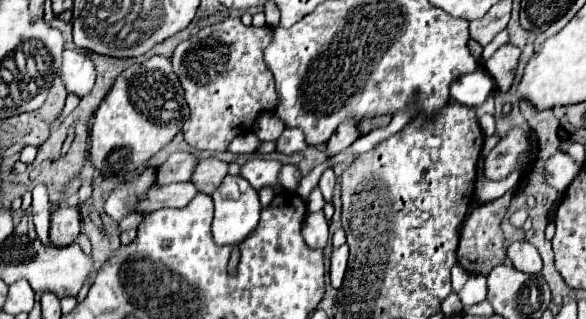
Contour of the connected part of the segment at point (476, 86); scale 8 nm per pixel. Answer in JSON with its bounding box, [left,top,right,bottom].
[450,69,494,107]

